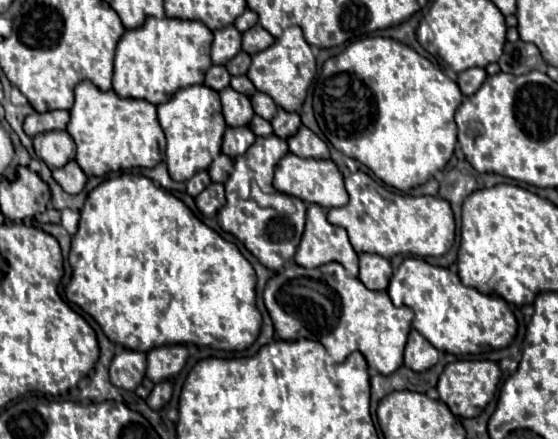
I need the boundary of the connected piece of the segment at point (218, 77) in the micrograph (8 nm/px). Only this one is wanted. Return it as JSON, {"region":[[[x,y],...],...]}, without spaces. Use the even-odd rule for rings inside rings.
{"region":[[[212,66],[208,72],[206,72],[206,80],[204,80],[204,84],[206,86],[210,86],[210,88],[214,88],[214,90],[222,90],[222,88],[226,88],[228,84],[230,84],[230,74],[228,74],[228,70],[226,70],[226,66]]]}

